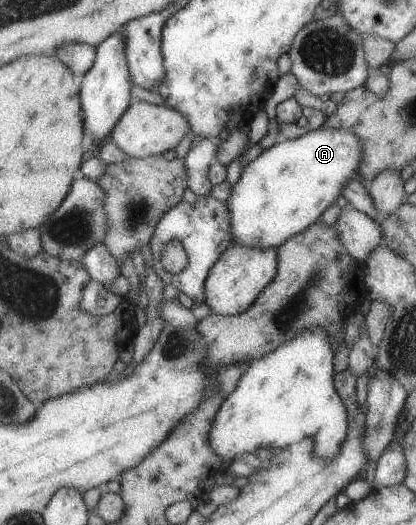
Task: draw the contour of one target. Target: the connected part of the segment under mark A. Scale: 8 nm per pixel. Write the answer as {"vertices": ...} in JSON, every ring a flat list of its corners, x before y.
{"vertices":[[319,127,297,139,288,139,260,153,258,158,245,164,241,177,232,185,230,196,225,200,229,219,232,244,255,249,276,249,290,237,300,234,318,218,341,195,344,183,358,178,363,150,360,138,344,129]]}

